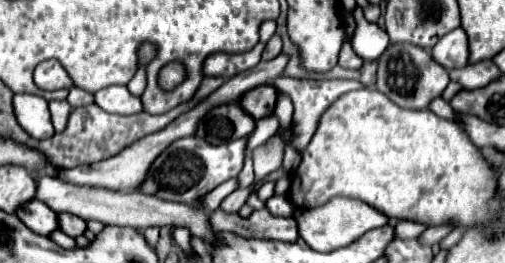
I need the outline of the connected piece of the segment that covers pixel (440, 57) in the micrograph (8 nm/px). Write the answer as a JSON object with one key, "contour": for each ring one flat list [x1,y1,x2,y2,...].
{"contour":[[455,28,447,32,431,50,431,56,435,62,445,66,447,70,463,68,469,62,469,46,467,46,467,34,463,28]]}

